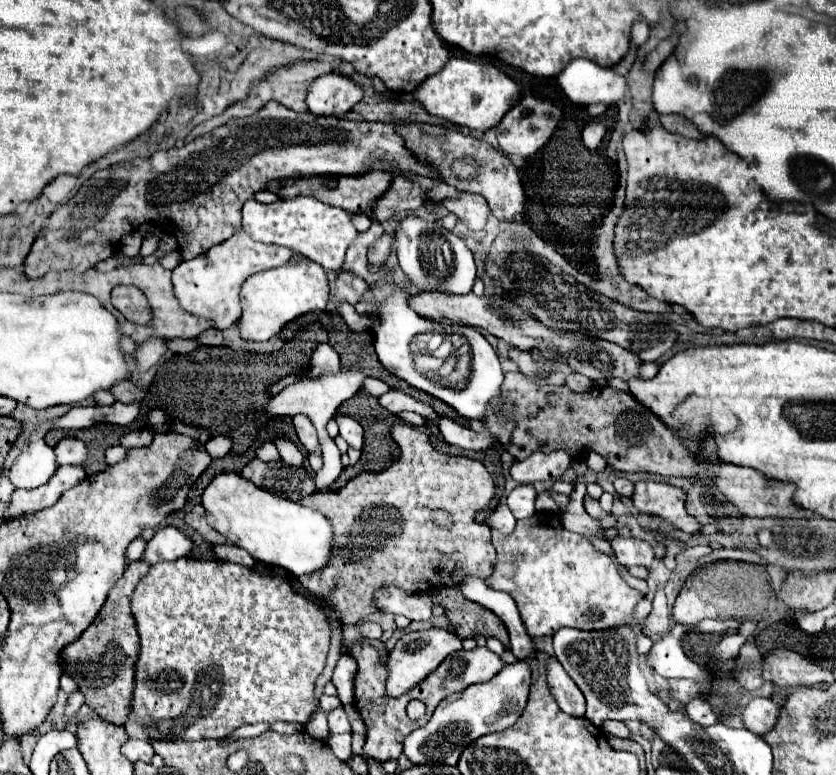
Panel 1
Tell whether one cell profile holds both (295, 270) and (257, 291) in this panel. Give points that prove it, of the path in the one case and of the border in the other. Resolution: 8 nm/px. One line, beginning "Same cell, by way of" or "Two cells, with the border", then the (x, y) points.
Same cell, by way of (284, 294)

